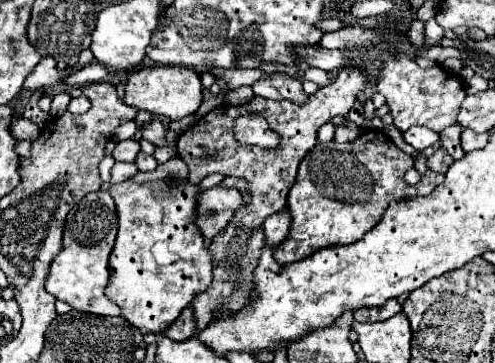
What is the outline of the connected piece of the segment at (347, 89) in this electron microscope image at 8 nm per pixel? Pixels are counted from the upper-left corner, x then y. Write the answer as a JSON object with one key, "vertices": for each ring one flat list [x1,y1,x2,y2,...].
{"vertices":[[343,68,339,70,337,80,325,88,319,88,317,94,309,96,309,102,305,106,287,100,275,102,261,98,263,102,259,114,267,120,271,130,275,130,281,136,277,150,263,150,261,146,243,146,235,138,233,126,235,120,245,114,243,106,223,104,211,110,207,116,203,116,197,124,181,132,177,140,177,154,189,166,191,184,199,184,205,176,213,172,235,176,249,184,249,204,239,206,235,218,231,218,225,230,219,232,209,246,209,252,213,256,213,282,203,294,195,296,191,304,197,316,197,330,203,330,203,326,207,326,217,308,227,306,229,310,239,310,247,302,253,290,251,272,263,248,263,220,285,208,287,194,295,184,299,162,317,144,317,130,333,116,345,116,357,100,357,94,363,90,365,74,355,68]]}

